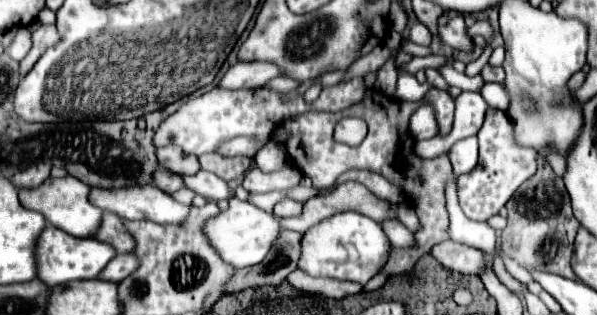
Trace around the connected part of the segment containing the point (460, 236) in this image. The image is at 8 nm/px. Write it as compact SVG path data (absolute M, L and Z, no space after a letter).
M454 181L446 187L446 197L448 197L452 239L466 243L466 245L472 245L472 247L478 247L478 249L492 253L492 255L502 255L500 251L498 253L494 251L496 249L496 231L486 223L480 225L480 223L474 223L464 217L460 205L458 205L458 199L456 199L456 183Z

